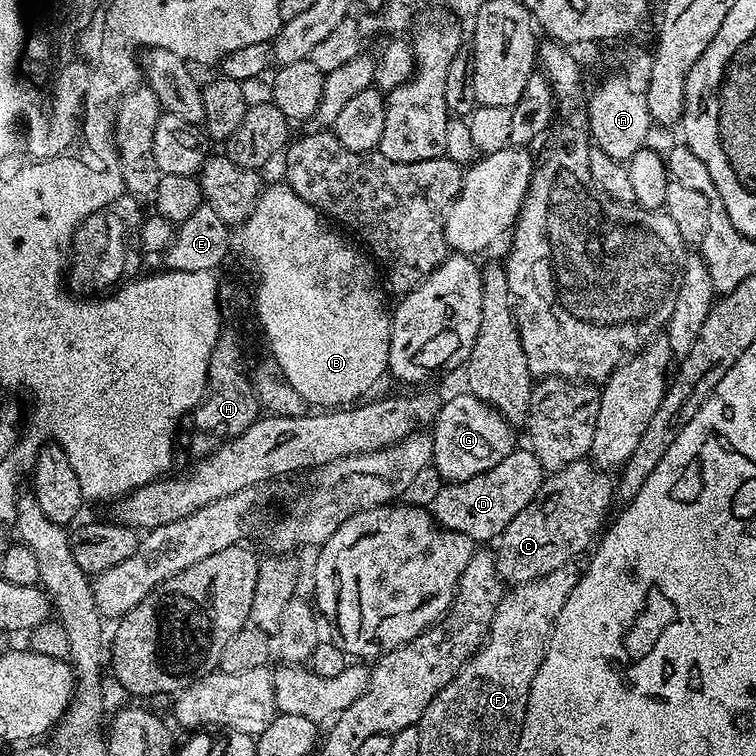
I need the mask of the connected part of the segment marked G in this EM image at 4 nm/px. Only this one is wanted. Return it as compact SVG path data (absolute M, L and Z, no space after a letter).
M471 392L445 399L430 428L432 438L432 464L440 471L444 482L469 480L502 462L517 447L513 425L497 408L479 400Z

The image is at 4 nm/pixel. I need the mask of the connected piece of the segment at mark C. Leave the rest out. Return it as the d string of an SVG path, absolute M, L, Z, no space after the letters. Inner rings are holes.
M582 459L560 468L545 479L544 485L541 486L539 494L532 499L530 506L526 506L526 510L522 510L522 514L518 514L514 522L510 522L510 526L506 526L504 533L498 537L498 543L495 545L497 548L494 548L496 569L505 585L515 586L542 578L550 574L550 570L558 570L564 564L575 561L575 556L579 552L587 553L593 547L598 533L609 519L608 507L614 504L614 480L608 476L611 475L597 468L595 463Z

